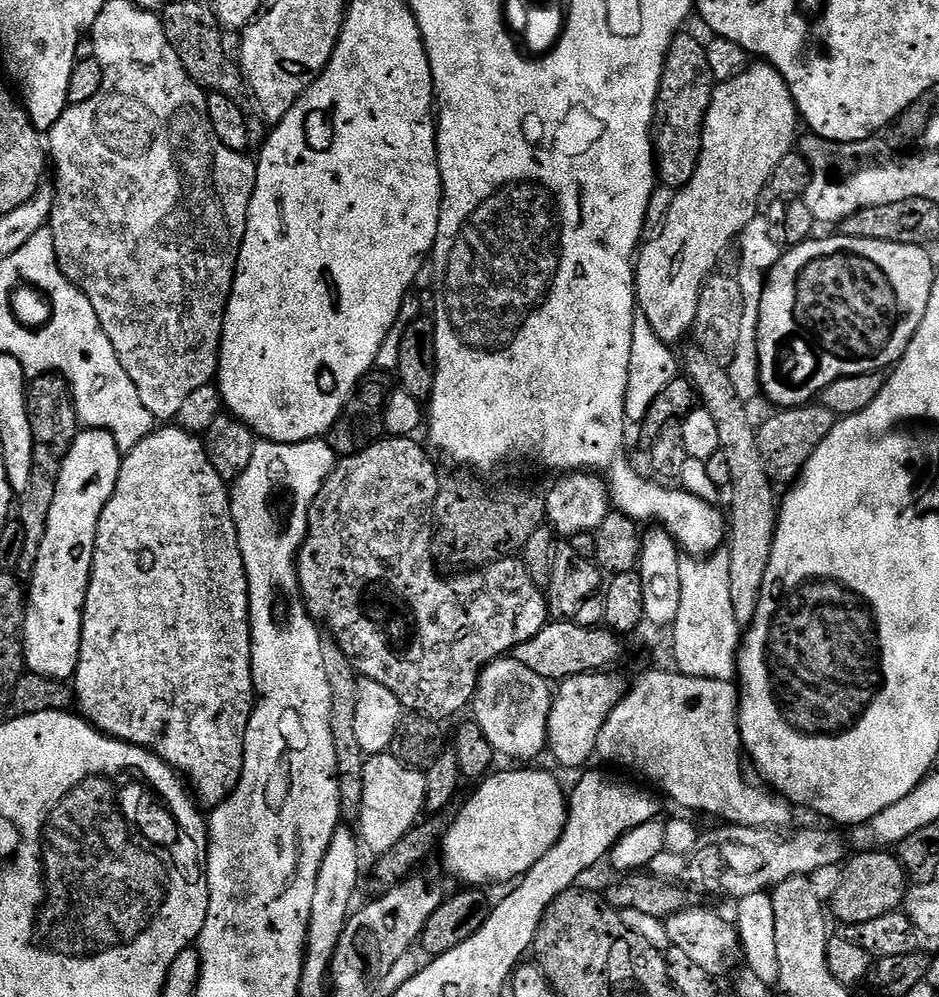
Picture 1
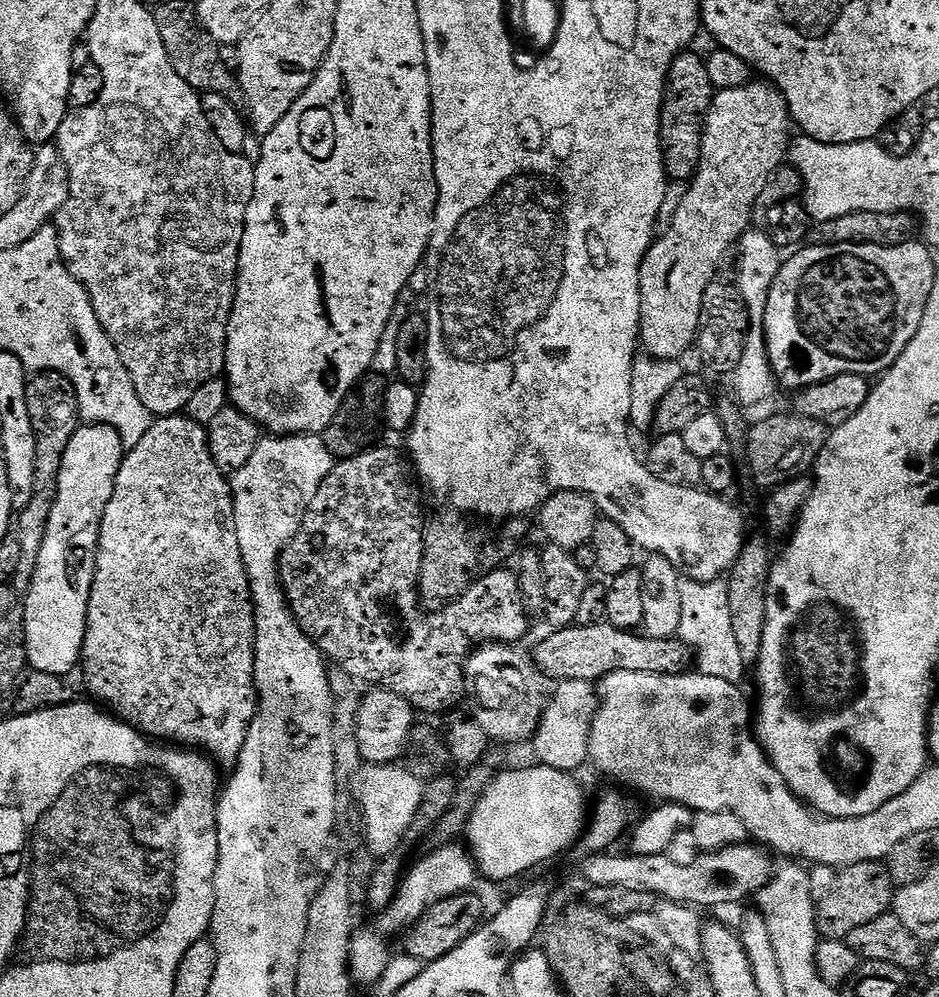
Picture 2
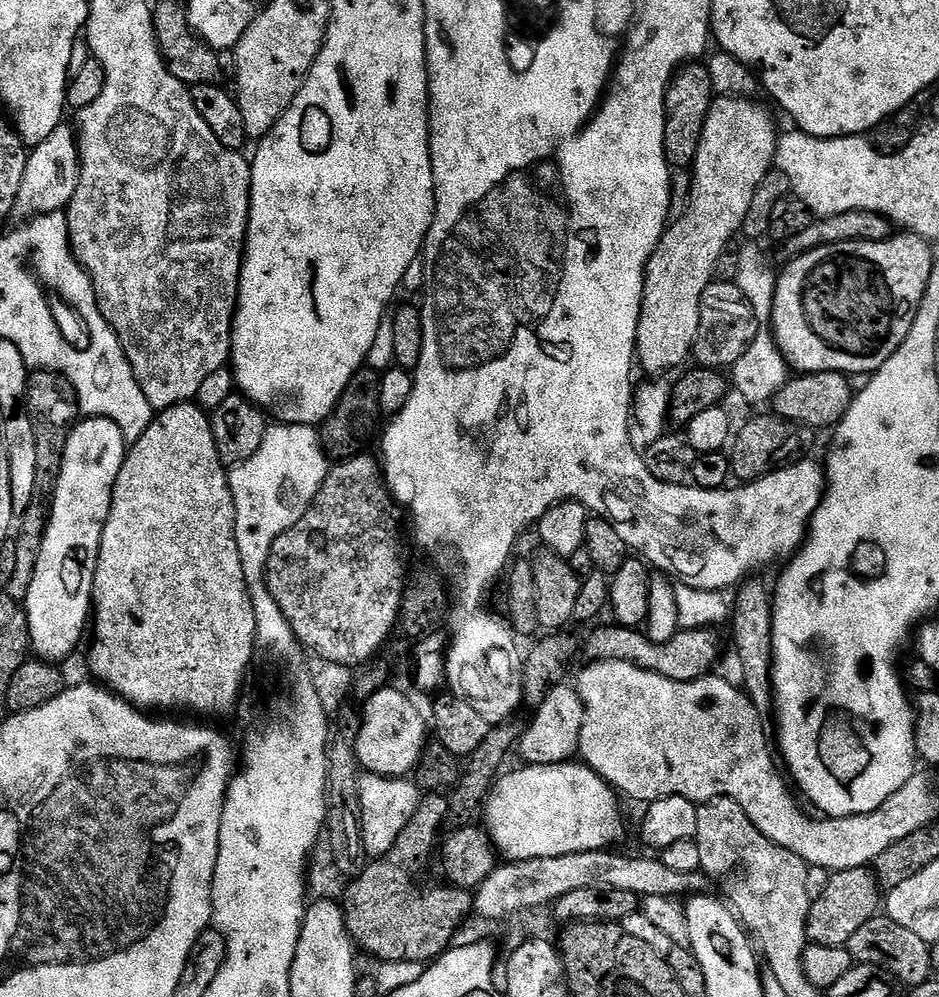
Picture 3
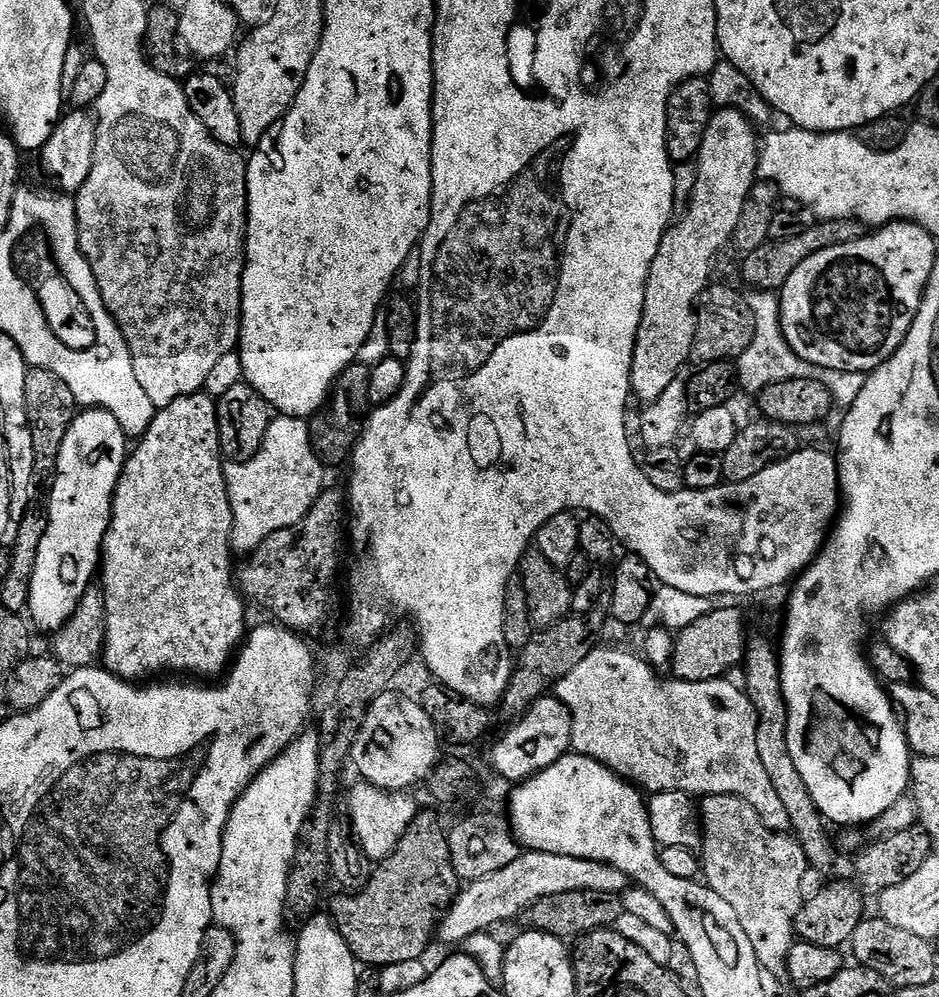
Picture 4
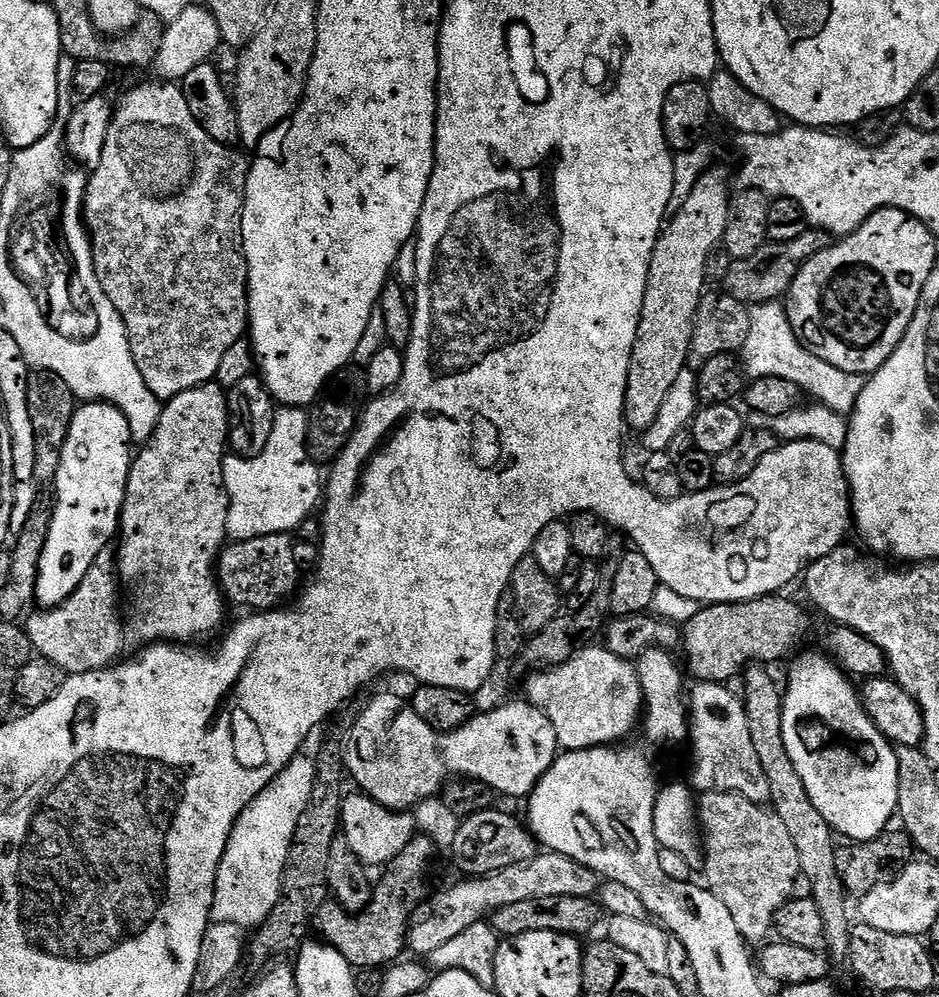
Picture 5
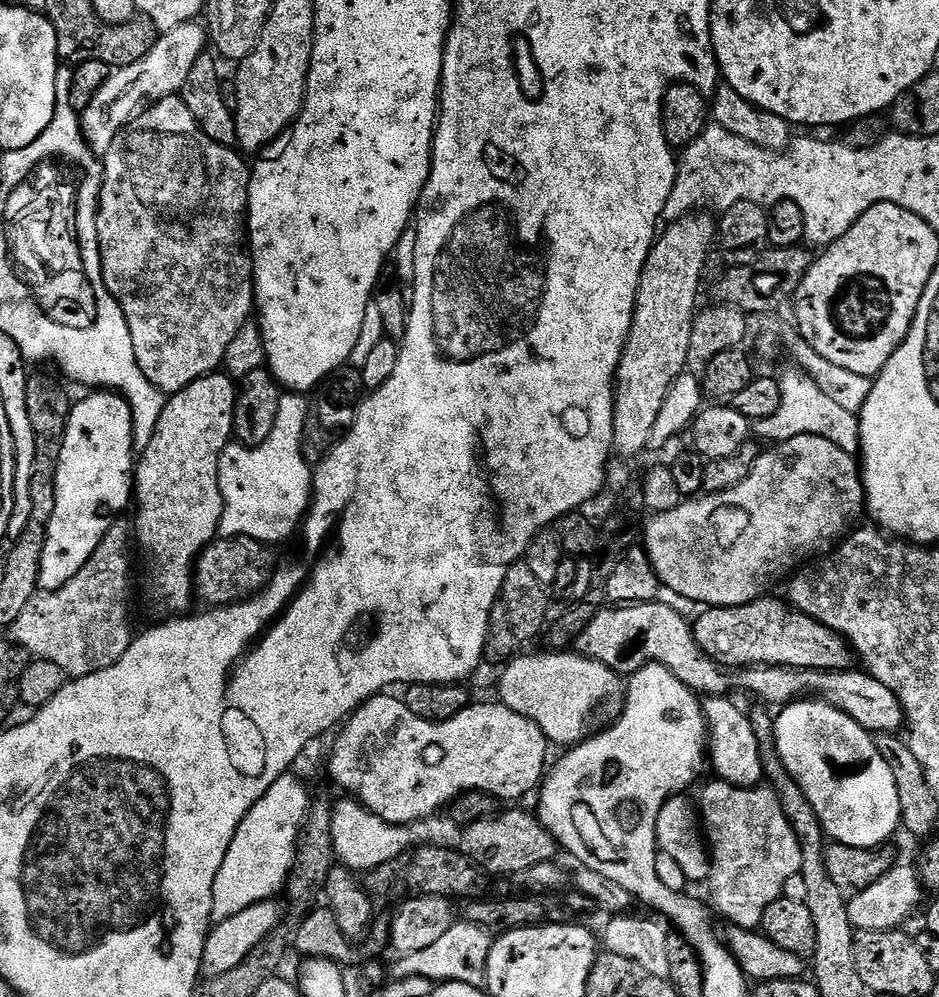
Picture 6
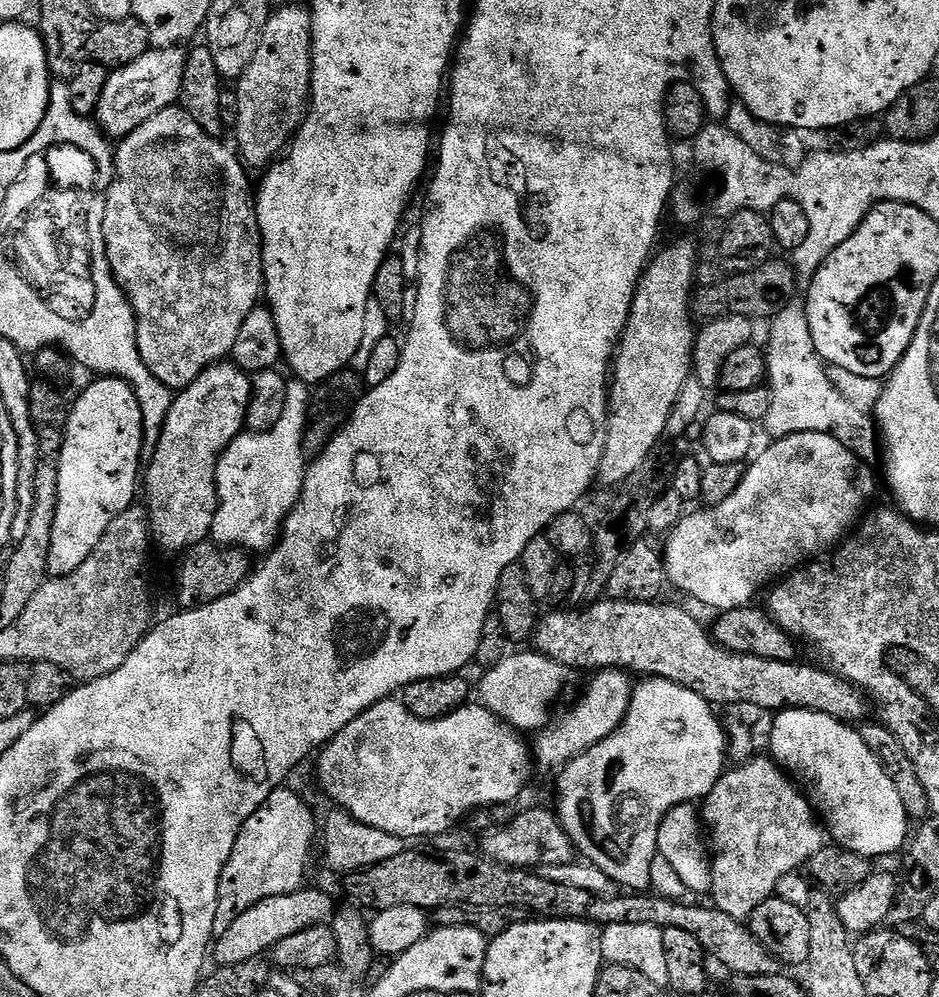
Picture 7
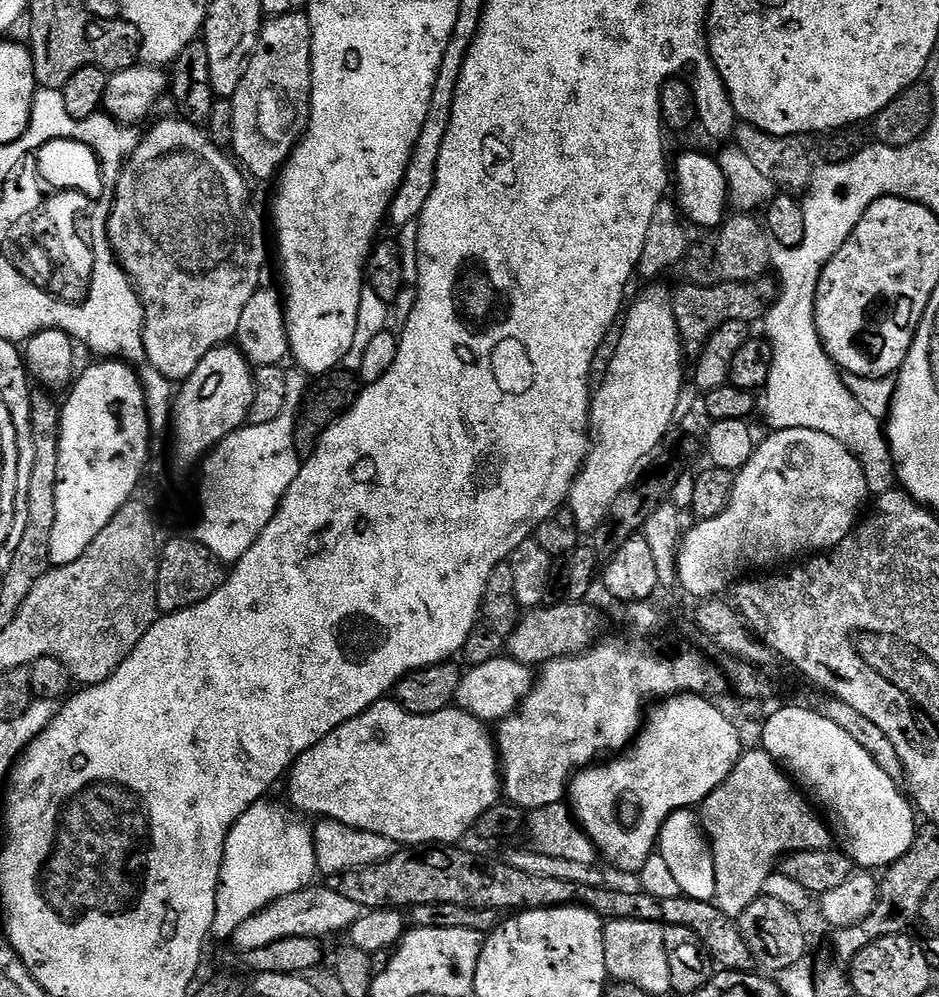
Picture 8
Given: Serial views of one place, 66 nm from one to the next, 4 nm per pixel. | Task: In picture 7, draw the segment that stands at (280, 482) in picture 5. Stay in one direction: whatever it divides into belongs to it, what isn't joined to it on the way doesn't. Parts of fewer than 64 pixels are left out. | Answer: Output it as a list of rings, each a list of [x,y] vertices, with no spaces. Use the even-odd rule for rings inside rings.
[[[289,383],[286,410],[282,410],[282,419],[275,424],[274,430],[241,434],[220,455],[216,467],[220,505],[216,507],[211,535],[215,543],[245,550],[253,550],[259,544],[275,545],[285,518],[302,494],[306,471],[302,434],[308,421],[309,399],[309,385]]]

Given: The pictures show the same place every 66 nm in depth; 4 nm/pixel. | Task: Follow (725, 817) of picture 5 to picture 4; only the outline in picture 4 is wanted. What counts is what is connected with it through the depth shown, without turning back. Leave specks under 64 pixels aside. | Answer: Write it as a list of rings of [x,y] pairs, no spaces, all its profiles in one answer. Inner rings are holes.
[[[706,796],[699,801],[698,812],[702,817],[702,880],[726,902],[730,902],[746,938],[754,947],[761,969],[767,975],[778,978],[787,977],[787,958],[796,943],[796,915],[803,906],[801,879],[810,866],[802,846],[796,837],[788,832],[775,832],[758,818],[754,806],[750,806],[737,796]]]

